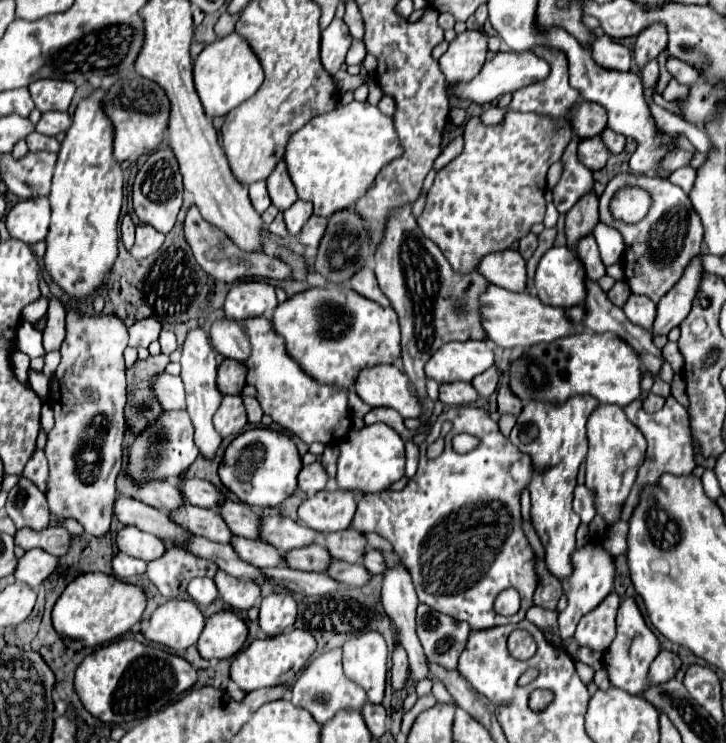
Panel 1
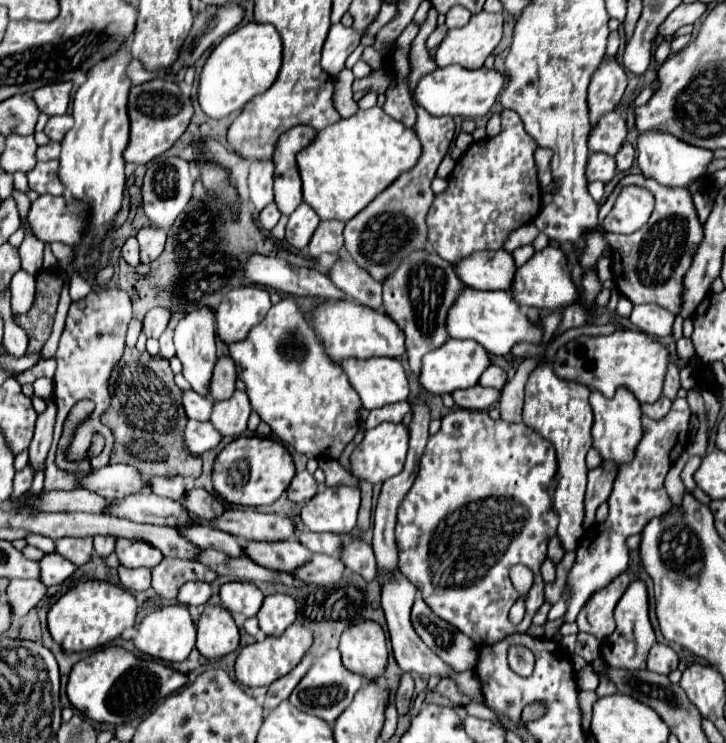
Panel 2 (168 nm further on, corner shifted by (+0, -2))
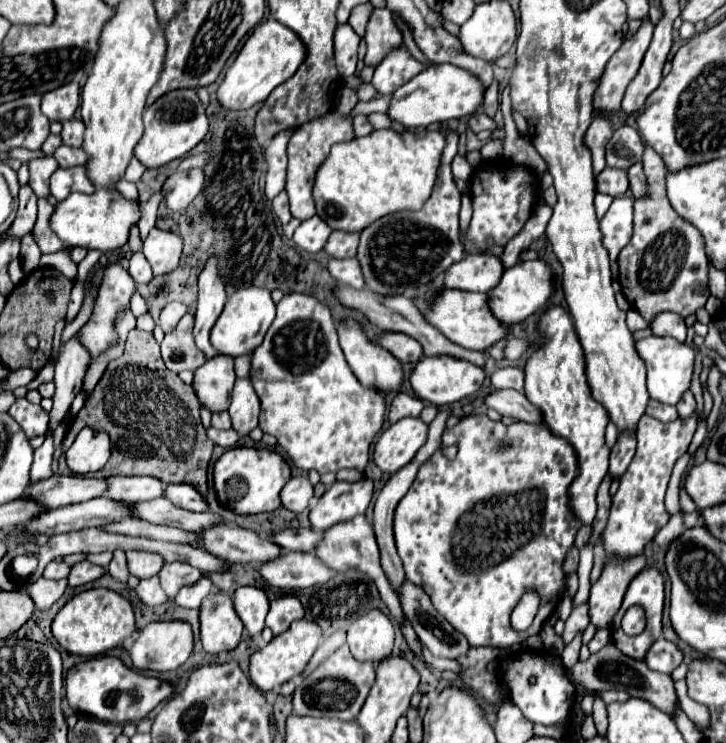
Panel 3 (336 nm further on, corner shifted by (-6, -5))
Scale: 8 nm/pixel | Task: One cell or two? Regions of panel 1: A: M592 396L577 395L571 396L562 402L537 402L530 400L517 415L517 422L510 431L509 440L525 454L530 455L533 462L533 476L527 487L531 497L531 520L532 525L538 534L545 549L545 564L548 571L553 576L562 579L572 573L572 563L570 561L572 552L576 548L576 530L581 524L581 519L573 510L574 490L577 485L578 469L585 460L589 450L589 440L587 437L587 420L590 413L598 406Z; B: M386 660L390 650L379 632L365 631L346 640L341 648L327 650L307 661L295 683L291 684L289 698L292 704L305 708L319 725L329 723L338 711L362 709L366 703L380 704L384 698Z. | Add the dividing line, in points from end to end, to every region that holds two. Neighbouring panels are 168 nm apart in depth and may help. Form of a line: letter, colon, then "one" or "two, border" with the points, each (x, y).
A: one
B: two, border (341, 648), (343, 671), (363, 689), (369, 702)

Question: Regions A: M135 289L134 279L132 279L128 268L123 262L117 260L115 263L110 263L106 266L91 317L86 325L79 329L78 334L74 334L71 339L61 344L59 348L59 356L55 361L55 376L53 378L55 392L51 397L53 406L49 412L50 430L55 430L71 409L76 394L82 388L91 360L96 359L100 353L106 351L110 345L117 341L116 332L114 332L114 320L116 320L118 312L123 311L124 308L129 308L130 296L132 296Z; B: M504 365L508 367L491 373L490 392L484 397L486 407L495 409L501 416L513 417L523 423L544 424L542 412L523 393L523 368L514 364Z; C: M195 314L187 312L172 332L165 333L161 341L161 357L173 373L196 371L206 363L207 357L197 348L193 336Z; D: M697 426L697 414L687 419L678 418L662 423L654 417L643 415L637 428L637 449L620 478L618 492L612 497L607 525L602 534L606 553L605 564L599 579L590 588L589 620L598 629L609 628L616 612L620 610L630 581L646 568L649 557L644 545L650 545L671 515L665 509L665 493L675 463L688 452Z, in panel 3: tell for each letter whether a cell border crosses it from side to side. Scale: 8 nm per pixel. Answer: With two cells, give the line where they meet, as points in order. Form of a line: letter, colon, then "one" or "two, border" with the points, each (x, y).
A: two, border (78, 334), (80, 341), (92, 359)
B: two, border (490, 391), (493, 389), (514, 388), (522, 392)
C: one
D: two, border (645, 551), (626, 559), (613, 558), (606, 563)

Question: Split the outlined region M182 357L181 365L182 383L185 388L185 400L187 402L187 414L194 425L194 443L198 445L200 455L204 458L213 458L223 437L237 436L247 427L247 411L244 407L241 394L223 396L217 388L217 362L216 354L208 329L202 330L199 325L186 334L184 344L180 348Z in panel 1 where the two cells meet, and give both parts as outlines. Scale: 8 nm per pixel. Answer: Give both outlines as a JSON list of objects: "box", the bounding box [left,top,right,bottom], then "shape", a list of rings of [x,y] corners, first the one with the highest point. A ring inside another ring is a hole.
[{"box":[179,325,223,458],"shape":[[[199,325],[186,334],[184,344],[180,348],[182,357],[179,361],[181,365],[182,383],[185,388],[185,400],[187,402],[187,414],[192,419],[194,425],[194,443],[198,445],[200,455],[204,458],[213,458],[216,450],[223,440],[223,437],[216,432],[213,426],[213,417],[215,412],[220,407],[222,401],[222,393],[217,388],[217,362],[216,354],[208,329],[202,330],[202,325]]]},{"box":[213,394,247,437],"shape":[[[241,394],[222,397],[220,407],[213,417],[213,426],[222,437],[237,436],[247,427],[247,411]]]}]

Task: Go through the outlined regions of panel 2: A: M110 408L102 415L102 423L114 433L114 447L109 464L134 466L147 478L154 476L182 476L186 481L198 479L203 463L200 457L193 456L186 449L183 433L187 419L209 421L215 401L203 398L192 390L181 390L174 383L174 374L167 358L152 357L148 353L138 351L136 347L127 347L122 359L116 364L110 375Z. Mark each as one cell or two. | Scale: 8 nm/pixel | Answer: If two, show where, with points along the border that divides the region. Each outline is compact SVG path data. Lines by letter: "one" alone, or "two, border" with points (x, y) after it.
A: two, border (182, 390), (180, 396), (181, 405), (187, 418)

